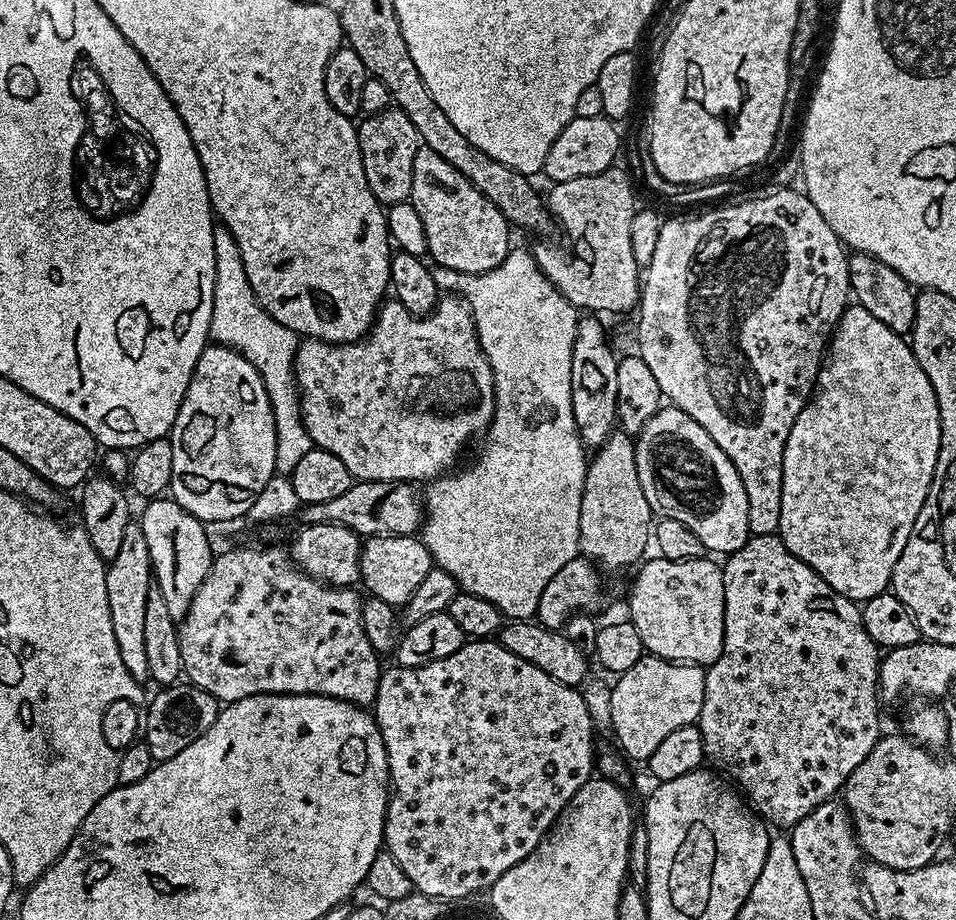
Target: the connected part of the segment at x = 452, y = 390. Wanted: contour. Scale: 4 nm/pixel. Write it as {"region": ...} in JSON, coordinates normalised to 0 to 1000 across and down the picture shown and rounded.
{"region":[[[476,320],[461,321],[455,337],[446,343],[429,341],[429,337],[425,337],[425,333],[417,330],[413,324],[403,325],[393,341],[393,349],[385,358],[385,363],[378,370],[371,370],[369,374],[342,374],[340,370],[319,368],[310,379],[308,412],[314,428],[314,450],[318,454],[318,466],[322,468],[322,475],[329,486],[345,489],[345,493],[358,498],[362,511],[366,511],[369,523],[421,522],[435,524],[433,522],[444,522],[442,524],[451,524],[472,514],[478,508],[476,504],[477,499],[481,496],[481,490],[488,485],[490,478],[496,477],[498,473],[501,475],[514,462],[515,448],[519,445],[519,429],[515,418],[513,393],[500,372],[494,338],[487,327]]]}

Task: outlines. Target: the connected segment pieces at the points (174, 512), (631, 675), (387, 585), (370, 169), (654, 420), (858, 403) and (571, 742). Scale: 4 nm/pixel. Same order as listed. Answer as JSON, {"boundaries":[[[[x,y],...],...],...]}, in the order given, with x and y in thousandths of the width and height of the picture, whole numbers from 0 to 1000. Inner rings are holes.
{"boundaries":[[[[159,541],[154,545],[151,558],[144,561],[149,580],[153,580],[153,593],[157,593],[161,634],[169,641],[169,650],[174,650],[174,659],[178,662],[178,672],[191,674],[199,663],[199,654],[203,654],[203,646],[207,646],[207,637],[215,628],[222,617],[224,599],[218,583],[213,579],[214,571],[186,546],[179,541]]],[[[675,711],[659,728],[643,736],[644,745],[634,757],[640,782],[639,799],[644,800],[647,816],[658,827],[676,828],[704,793],[731,784],[736,762],[736,732],[737,727],[730,722],[712,722]]],[[[434,582],[387,583],[377,592],[376,634],[385,638],[386,649],[411,659],[426,657],[453,615],[452,603],[446,598],[442,586]]],[[[413,115],[397,122],[386,122],[372,135],[374,163],[379,167],[379,185],[383,185],[383,202],[399,224],[422,222],[431,212],[433,167],[441,160],[433,133]]],[[[706,441],[689,443],[663,477],[667,524],[672,524],[672,537],[680,546],[683,562],[713,567],[713,572],[726,576],[730,589],[742,601],[776,598],[785,582],[780,533],[772,511],[768,511],[751,480],[722,450]]],[[[888,329],[868,366],[845,440],[839,446],[839,450],[835,450],[835,454],[831,454],[831,463],[826,463],[826,476],[822,476],[822,489],[818,493],[818,563],[814,579],[816,588],[822,593],[822,598],[826,598],[826,602],[831,602],[831,607],[843,611],[843,615],[855,622],[877,646],[896,654],[914,650],[932,636],[935,611],[939,611],[939,602],[944,602],[944,593],[948,593],[948,585],[952,585],[956,567],[969,546],[982,488],[981,437],[973,420],[973,411],[969,411],[964,398],[960,398],[960,389],[954,384],[953,373],[942,362],[918,350],[918,346],[914,346],[914,341],[910,341],[910,337],[906,337],[901,330]]],[[[494,693],[483,701],[479,707],[475,707],[475,711],[471,711],[471,715],[458,715],[458,720],[450,720],[446,724],[437,724],[436,726],[419,726],[417,724],[403,725],[400,730],[401,747],[404,749],[399,751],[395,757],[395,786],[397,788],[397,797],[400,798],[400,807],[404,811],[404,820],[406,821],[406,846],[408,849],[408,864],[406,867],[406,879],[404,880],[404,893],[402,895],[402,922],[412,933],[412,937],[416,937],[416,941],[421,941],[421,950],[425,950],[425,954],[429,954],[432,966],[436,971],[449,974],[450,977],[458,979],[476,979],[483,980],[488,974],[494,974],[497,970],[514,966],[517,959],[521,959],[521,954],[525,954],[525,950],[529,950],[529,946],[533,946],[533,941],[542,941],[542,937],[546,937],[546,933],[550,933],[565,918],[565,914],[577,903],[577,898],[582,891],[590,883],[590,877],[596,872],[596,867],[600,867],[600,863],[605,863],[605,859],[609,859],[609,854],[614,848],[620,847],[621,843],[621,816],[619,817],[619,800],[621,801],[621,774],[615,771],[615,765],[611,762],[611,757],[597,743],[589,743],[579,737],[575,737],[575,733],[571,733],[571,728],[563,728],[563,724],[554,724],[554,720],[542,715],[542,711],[533,711],[533,707],[529,707],[523,701],[522,695],[519,693]],[[434,822],[457,822],[460,826],[431,826]]]]}

